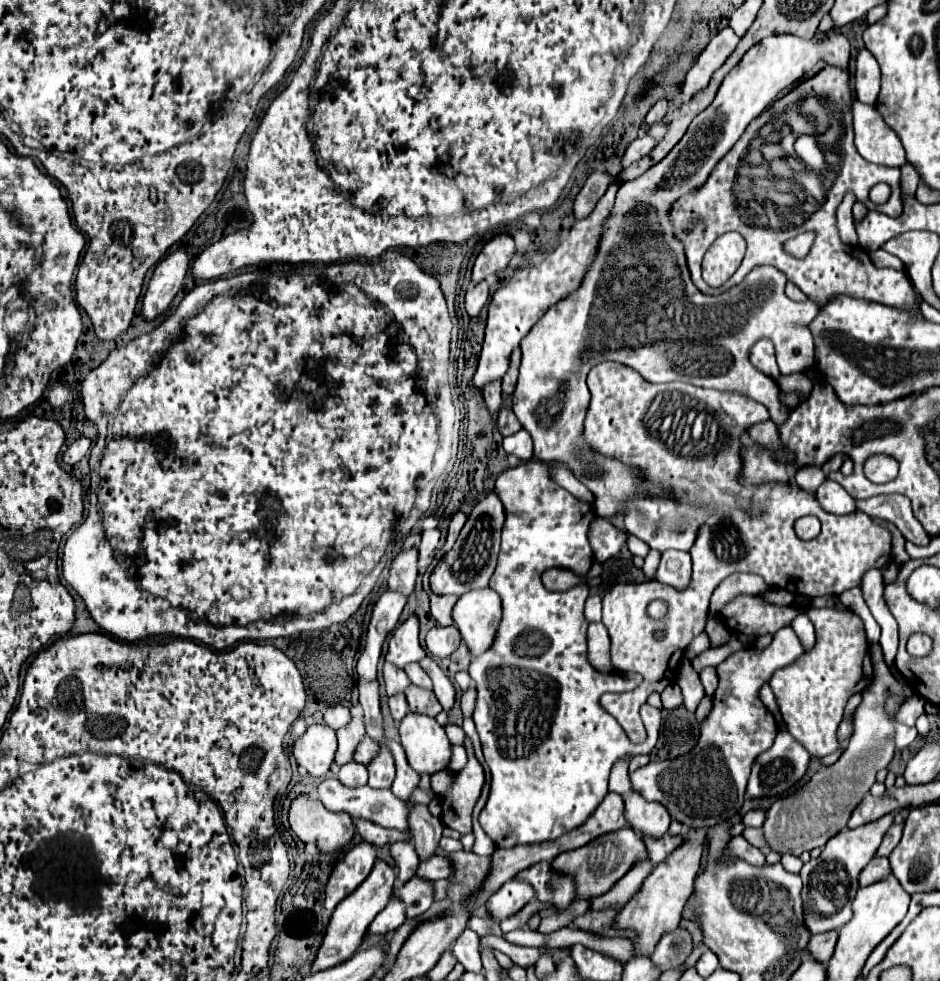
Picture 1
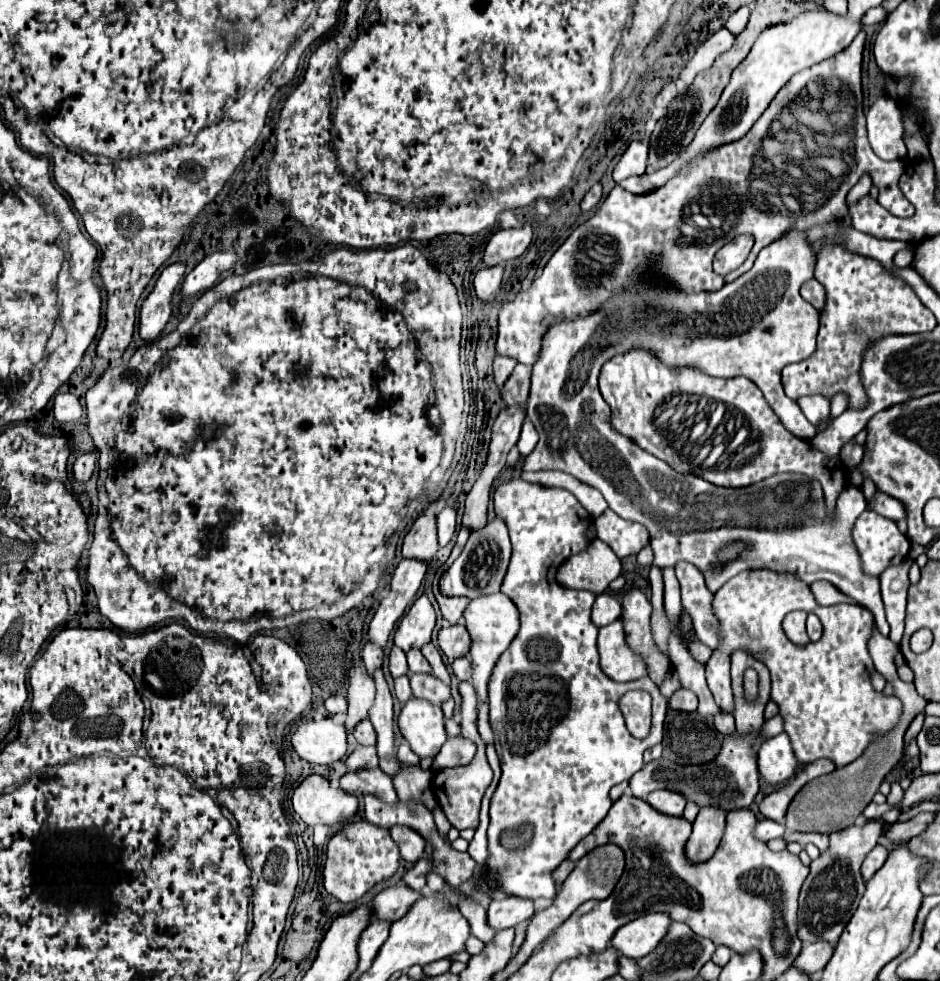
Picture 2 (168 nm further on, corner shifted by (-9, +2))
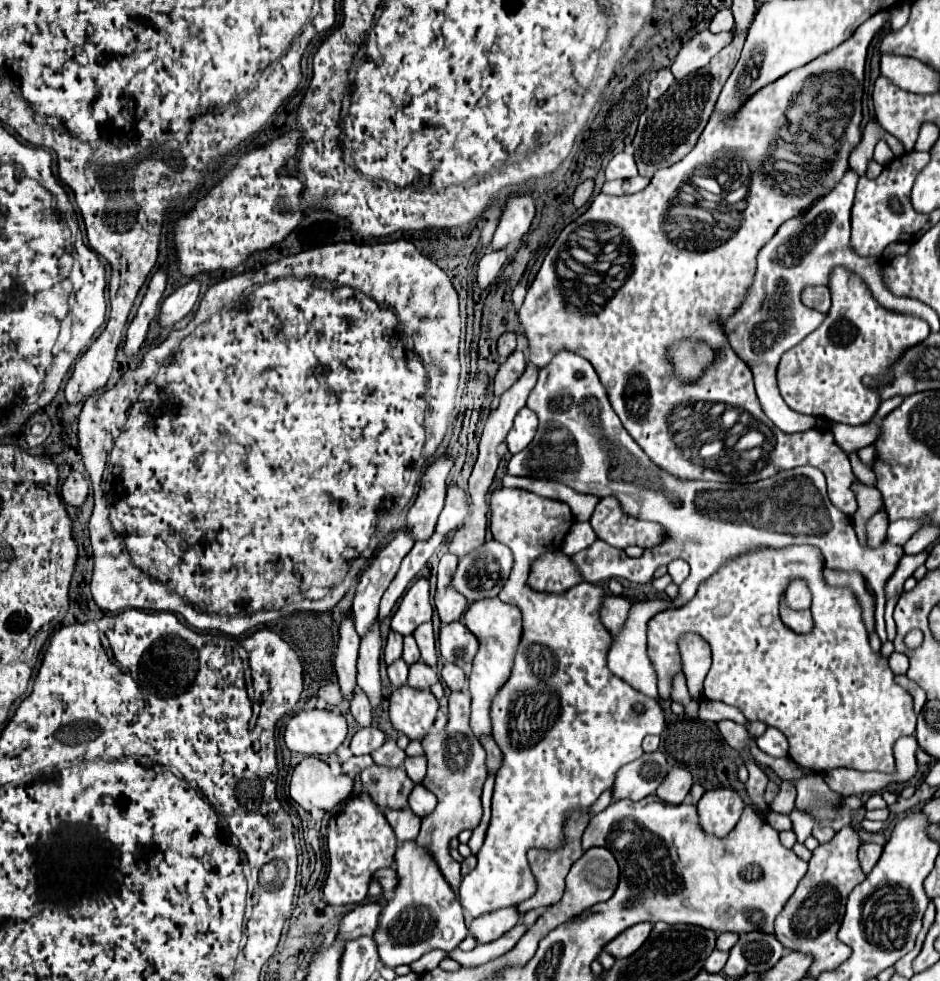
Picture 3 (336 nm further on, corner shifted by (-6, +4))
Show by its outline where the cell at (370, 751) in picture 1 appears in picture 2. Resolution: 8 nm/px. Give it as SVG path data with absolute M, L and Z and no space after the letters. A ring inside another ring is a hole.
M370 719L360 721L360 723L354 727L352 735L356 737L356 741L358 741L360 745L376 745L376 731L372 729Z

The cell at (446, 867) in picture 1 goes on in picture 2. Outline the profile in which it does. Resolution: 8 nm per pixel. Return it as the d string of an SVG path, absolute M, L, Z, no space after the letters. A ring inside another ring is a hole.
M420 859L414 863L412 869L408 869L402 877L404 885L410 887L412 891L422 891L426 885L426 873L432 869L432 863L428 859Z

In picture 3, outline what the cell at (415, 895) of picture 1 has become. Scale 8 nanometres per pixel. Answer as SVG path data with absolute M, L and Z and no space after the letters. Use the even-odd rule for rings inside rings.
M369 901L363 905L357 905L351 913L347 913L339 927L339 937L349 941L357 939L361 935L373 935L377 929L377 919L381 915L381 905L377 901Z

